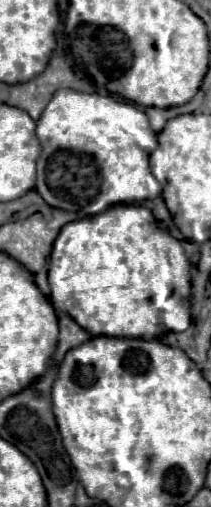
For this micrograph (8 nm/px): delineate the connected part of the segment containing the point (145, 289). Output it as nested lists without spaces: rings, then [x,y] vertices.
[[[113,205],[109,211],[101,213],[101,215],[93,215],[93,217],[85,217],[85,219],[77,219],[67,223],[57,239],[53,243],[53,248],[49,257],[49,287],[51,291],[51,303],[69,313],[77,323],[81,323],[81,327],[85,331],[89,331],[91,335],[109,335],[109,337],[139,337],[139,339],[157,339],[159,335],[171,332],[183,332],[191,324],[190,314],[187,313],[189,307],[189,293],[191,293],[191,275],[189,275],[191,263],[185,255],[185,250],[181,241],[177,241],[175,237],[171,237],[171,233],[155,219],[155,215],[151,213],[151,209],[143,207],[143,205]]]

